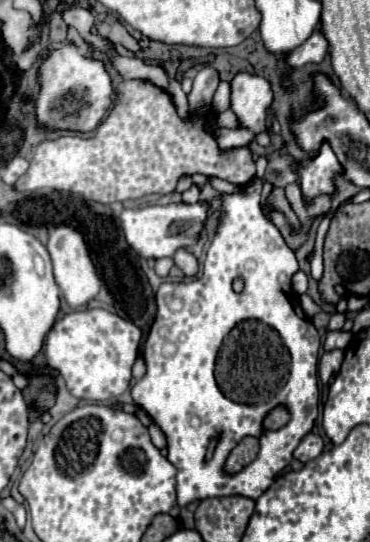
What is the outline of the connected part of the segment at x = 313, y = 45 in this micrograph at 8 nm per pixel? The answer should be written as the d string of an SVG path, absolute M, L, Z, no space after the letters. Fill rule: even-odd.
M314 31L312 37L290 55L290 65L292 67L302 67L306 63L322 63L328 51L328 41L320 31Z

